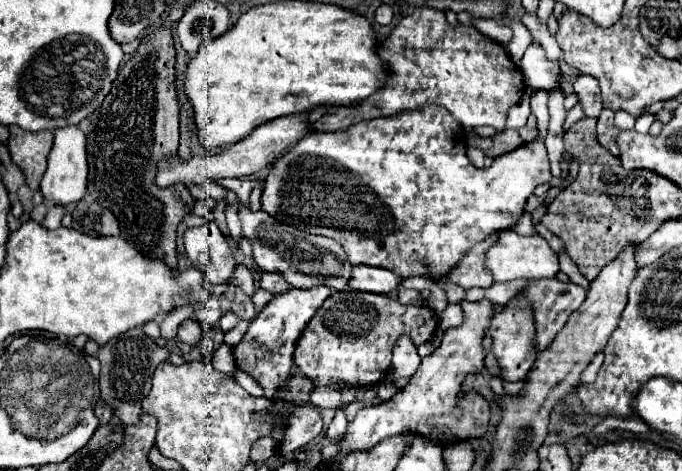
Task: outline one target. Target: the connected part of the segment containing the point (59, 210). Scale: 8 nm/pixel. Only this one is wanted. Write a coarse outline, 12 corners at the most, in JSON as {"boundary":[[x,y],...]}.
{"boundary":[[50,207],[42,227],[58,229],[64,207]]}

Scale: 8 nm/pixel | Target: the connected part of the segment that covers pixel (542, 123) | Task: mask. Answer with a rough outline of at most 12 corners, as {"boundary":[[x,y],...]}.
{"boundary":[[537,90],[530,109],[537,118],[536,139],[545,141],[549,112],[548,93]]}

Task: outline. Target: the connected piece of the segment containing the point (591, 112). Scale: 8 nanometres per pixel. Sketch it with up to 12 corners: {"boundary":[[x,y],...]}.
{"boundary":[[580,75],[574,93],[586,117],[600,117],[602,97],[596,79]]}

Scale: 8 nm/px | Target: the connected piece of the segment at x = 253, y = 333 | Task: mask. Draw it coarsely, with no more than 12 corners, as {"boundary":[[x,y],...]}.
{"boundary":[[328,287],[276,295],[232,347],[266,399],[292,377],[296,341]]}

